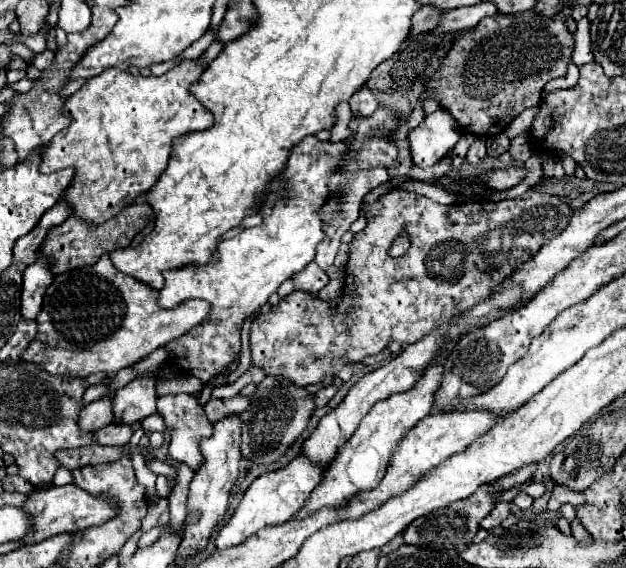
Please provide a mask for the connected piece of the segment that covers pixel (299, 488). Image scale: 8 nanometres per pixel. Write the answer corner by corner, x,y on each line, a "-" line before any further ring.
298,455
294,461
290,461
284,469
260,475
246,489
236,513
220,529
220,533
216,537
216,543
214,543
216,549
236,547
236,545
244,543
248,537
252,537
254,533
258,533
260,529
264,529
268,525
282,525
288,519
292,519
292,515
306,503
314,485
320,479
322,479
322,473
318,473
318,469
314,469
314,465
306,465
306,461
302,461
302,455

